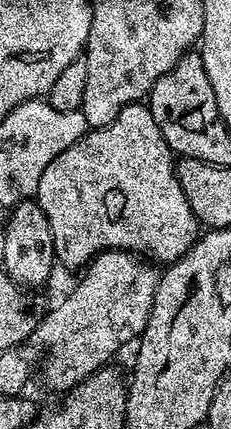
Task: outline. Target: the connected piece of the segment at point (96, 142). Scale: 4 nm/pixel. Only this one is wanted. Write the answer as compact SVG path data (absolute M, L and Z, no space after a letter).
M146 103L126 105L112 123L103 129L90 129L72 147L60 151L40 175L36 200L52 231L57 264L70 269L81 270L107 249L124 249L154 263L173 263L200 237L196 215L192 215L192 207L188 207L188 199L180 191L176 154L168 147L160 127L156 127L156 119L152 119Z

